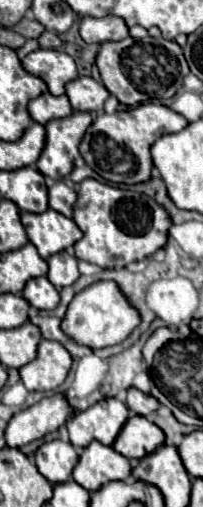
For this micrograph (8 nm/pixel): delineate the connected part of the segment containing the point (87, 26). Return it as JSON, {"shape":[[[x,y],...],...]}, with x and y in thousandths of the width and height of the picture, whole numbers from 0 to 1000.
{"shape":[[[409,32],[389,63],[429,87],[498,87],[517,79],[606,79],[635,67],[635,51],[596,32]]]}

